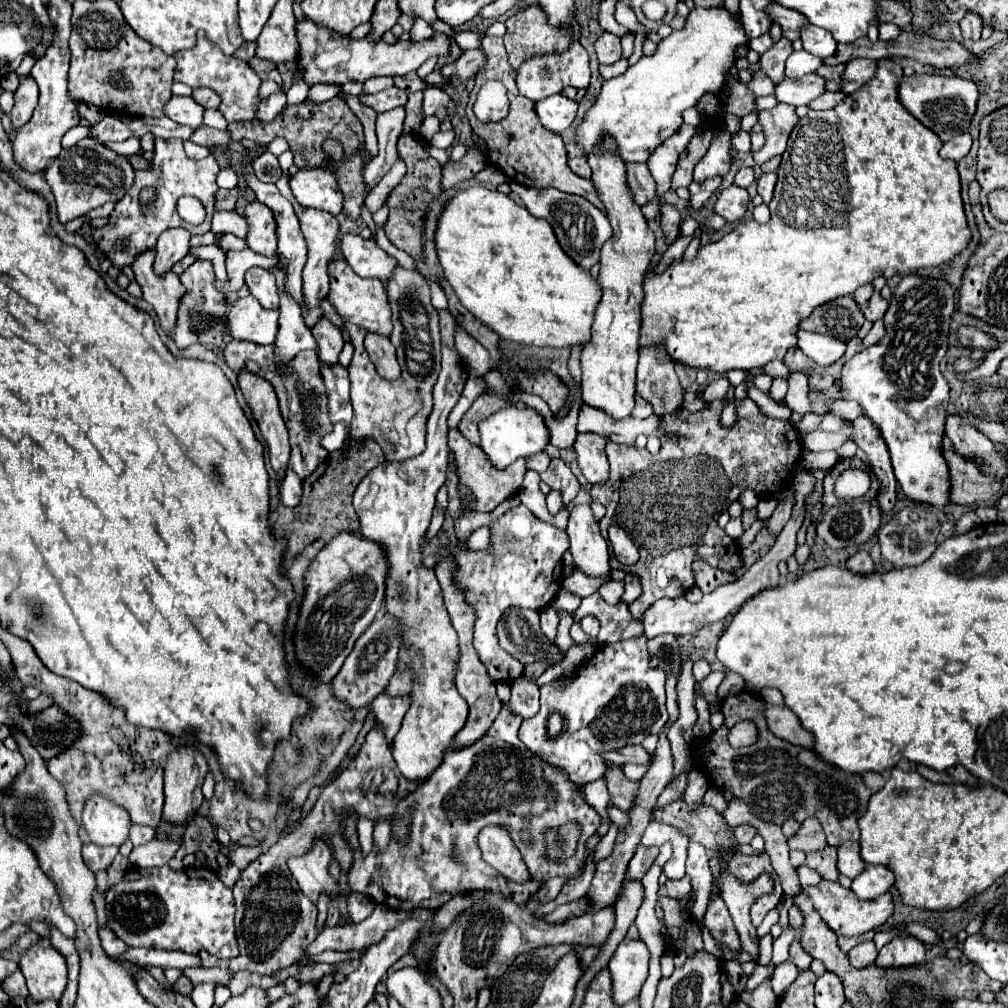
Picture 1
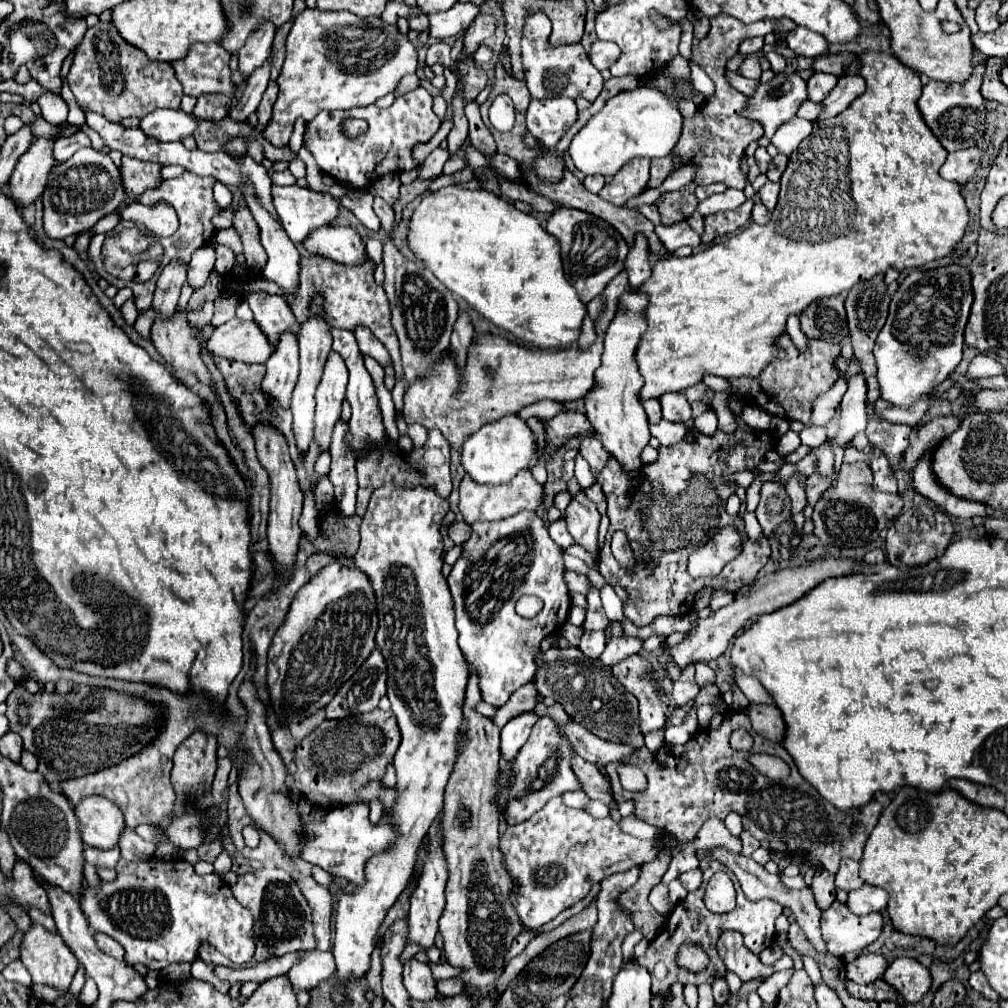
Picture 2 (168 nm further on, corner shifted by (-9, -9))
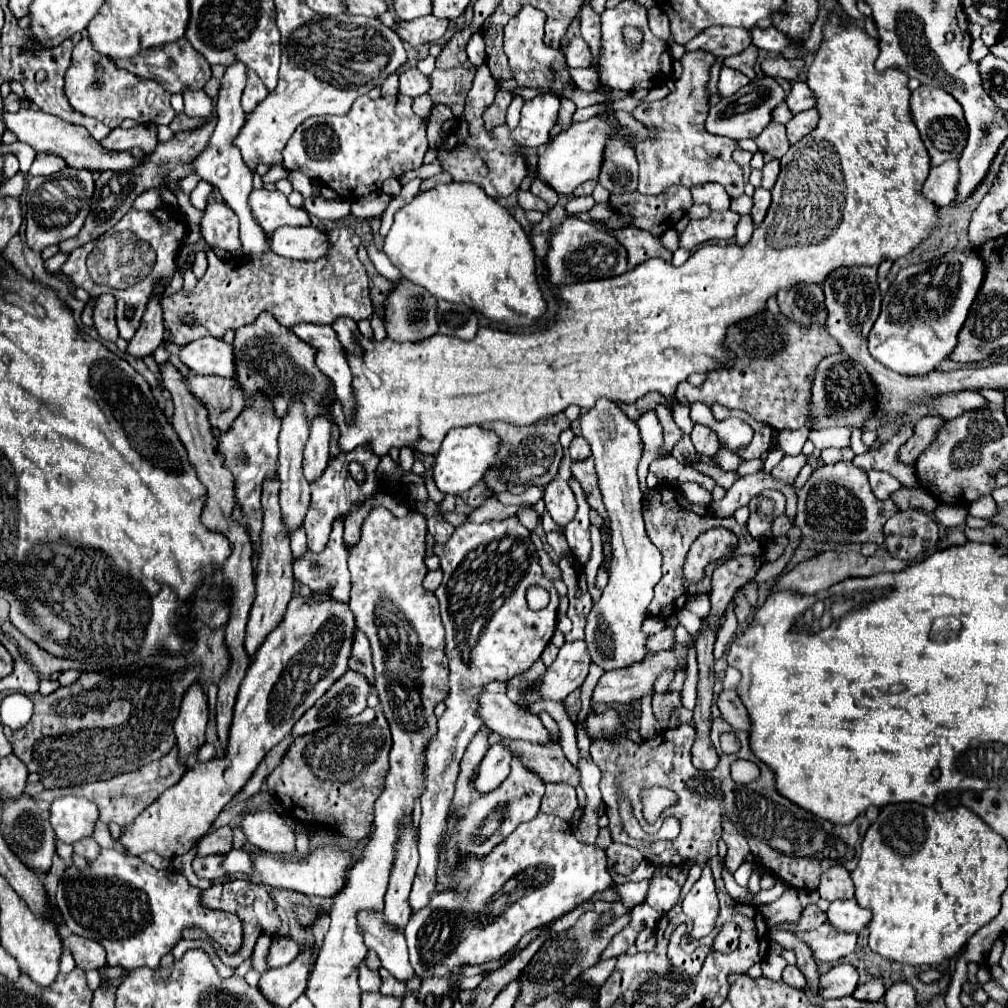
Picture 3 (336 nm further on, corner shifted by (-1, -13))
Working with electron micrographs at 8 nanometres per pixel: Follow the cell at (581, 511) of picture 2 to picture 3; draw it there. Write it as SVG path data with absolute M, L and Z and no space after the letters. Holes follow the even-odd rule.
M559 478L551 480L545 486L543 502L545 502L547 512L559 526L567 526L577 512L577 500L575 500L573 490L569 488L565 480L559 480Z

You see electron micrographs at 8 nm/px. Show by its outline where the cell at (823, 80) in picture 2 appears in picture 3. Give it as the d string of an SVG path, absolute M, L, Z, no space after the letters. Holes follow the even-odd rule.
M795 82L791 88L791 94L785 98L791 114L799 114L805 110L811 110L815 106L815 98L805 82Z

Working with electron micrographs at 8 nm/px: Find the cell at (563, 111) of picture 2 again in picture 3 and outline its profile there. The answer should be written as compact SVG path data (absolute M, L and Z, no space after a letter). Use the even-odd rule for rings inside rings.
M481 64L477 68L473 88L467 94L465 110L457 118L457 128L453 132L449 132L445 136L445 140L441 142L441 146L437 148L437 160L441 162L441 168L453 176L455 182L473 182L473 184L481 186L491 198L499 200L499 198L507 198L513 192L517 192L521 180L527 176L525 158L521 156L521 152L525 148L535 148L535 146L547 144L551 140L549 130L557 122L559 98L553 94L543 94L533 100L525 100L523 108L521 108L521 120L515 130L511 130L507 124L487 130L485 122L483 122L483 112L491 106L491 102L495 98L493 86L495 86L495 82L493 82L489 68L485 68L485 64Z

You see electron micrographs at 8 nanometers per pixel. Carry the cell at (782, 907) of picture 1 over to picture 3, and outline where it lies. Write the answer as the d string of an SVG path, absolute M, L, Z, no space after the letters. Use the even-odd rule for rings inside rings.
M785 966L783 974L781 974L781 980L783 980L785 984L795 986L795 988L805 988L805 986L807 986L807 980L805 980L803 972L797 970L797 966Z

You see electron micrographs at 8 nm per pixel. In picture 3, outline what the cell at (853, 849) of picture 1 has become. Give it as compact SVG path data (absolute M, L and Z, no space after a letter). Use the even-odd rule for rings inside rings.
M833 866L821 876L821 886L817 888L819 896L833 900L851 900L853 898L853 882L849 872L843 866Z

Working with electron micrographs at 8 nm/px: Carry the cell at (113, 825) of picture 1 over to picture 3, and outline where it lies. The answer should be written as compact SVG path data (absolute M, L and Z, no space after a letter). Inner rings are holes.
M83 796L57 798L53 800L49 812L55 836L65 844L73 844L85 836L91 836L99 818L97 806Z

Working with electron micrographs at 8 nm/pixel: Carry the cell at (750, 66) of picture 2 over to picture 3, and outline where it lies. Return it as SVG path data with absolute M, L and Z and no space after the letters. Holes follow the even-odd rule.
M723 66L721 68L721 76L719 76L719 94L721 94L721 98L731 96L731 94L735 94L739 88L743 88L749 82L751 80L743 72Z

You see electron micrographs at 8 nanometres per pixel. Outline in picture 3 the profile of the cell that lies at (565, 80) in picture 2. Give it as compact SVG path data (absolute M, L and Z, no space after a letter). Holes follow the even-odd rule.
M523 6L517 16L513 16L505 26L505 54L509 58L509 66L513 78L523 88L549 88L553 92L561 92L571 86L571 76L565 70L565 56L561 50L549 48L543 42L543 26L545 14L533 6Z

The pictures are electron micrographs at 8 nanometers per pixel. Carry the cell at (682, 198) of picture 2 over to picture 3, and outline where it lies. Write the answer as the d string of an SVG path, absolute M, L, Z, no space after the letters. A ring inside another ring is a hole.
M671 186L659 196L645 196L639 192L611 194L609 206L621 216L631 216L631 226L647 230L653 236L675 228L675 224L693 206L691 192L685 186Z

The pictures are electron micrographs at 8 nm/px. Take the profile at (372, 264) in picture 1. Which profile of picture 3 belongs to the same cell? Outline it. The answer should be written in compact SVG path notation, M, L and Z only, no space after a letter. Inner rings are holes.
M281 226L279 230L275 230L275 234L267 234L267 238L275 254L293 260L317 260L329 250L327 236L313 226Z

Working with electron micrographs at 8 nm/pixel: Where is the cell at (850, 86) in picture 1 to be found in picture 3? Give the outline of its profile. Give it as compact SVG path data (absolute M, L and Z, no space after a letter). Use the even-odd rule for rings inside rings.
M815 108L807 110L807 112L801 112L797 116L793 116L785 126L787 126L787 140L791 144L799 142L803 136L807 136L819 122L819 114Z

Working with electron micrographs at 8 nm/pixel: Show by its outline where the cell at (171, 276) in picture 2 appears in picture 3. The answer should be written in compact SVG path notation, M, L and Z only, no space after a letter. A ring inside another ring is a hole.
M151 298L149 306L145 310L143 322L139 326L139 330L135 332L135 336L131 338L129 346L127 346L127 354L135 356L135 358L145 358L151 356L157 346L163 342L163 312L159 306L159 298Z

